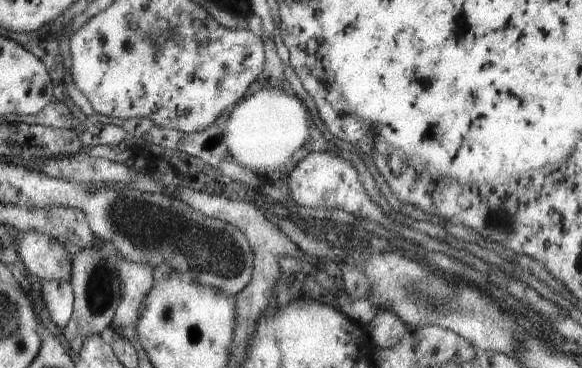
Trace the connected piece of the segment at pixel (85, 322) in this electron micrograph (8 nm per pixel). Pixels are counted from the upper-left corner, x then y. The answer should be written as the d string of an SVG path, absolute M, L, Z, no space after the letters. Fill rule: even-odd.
M94 237L92 246L80 249L70 255L70 258L72 272L68 282L71 284L73 294L72 312L60 331L60 338L65 343L73 337L84 338L89 334L99 334L107 325L110 325L120 300L118 261L123 260L122 255L110 241L97 237Z

